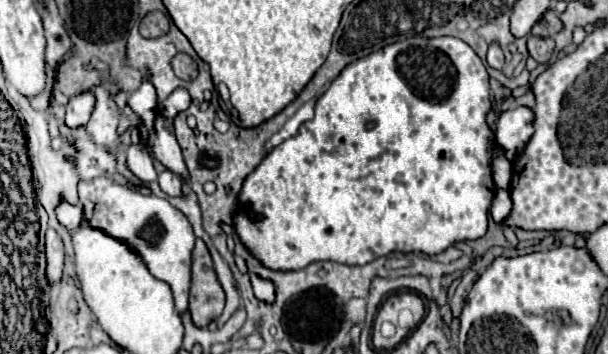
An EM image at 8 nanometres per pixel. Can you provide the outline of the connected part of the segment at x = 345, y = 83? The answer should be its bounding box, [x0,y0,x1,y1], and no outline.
[234,36,496,272]

